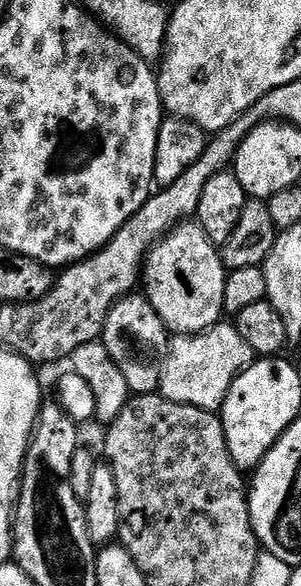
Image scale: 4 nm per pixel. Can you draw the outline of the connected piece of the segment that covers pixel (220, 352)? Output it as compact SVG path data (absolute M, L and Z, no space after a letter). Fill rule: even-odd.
M222 321L216 327L212 327L210 331L200 335L187 335L176 340L171 356L165 361L159 375L160 394L176 403L186 403L204 411L220 412L225 405L225 398L229 396L231 385L236 381L238 375L254 362L254 359L251 345L247 345L243 341L243 337L238 335L236 326L232 322Z

